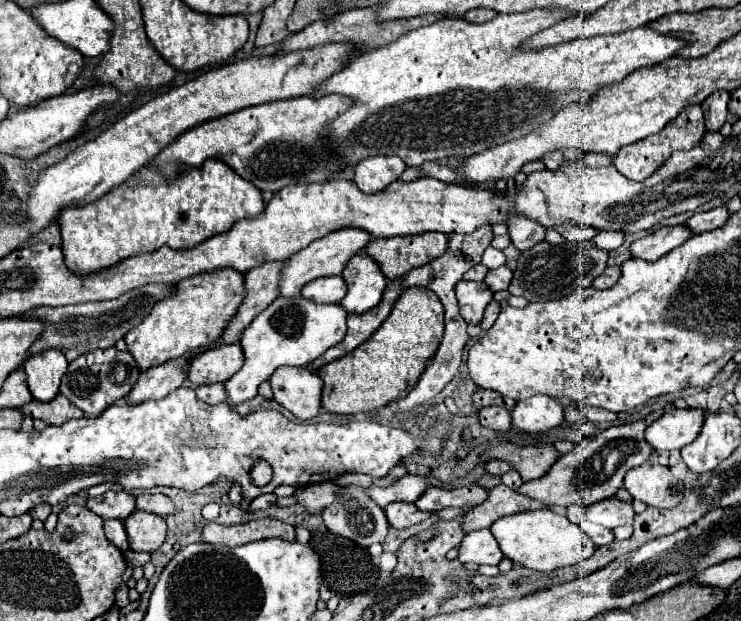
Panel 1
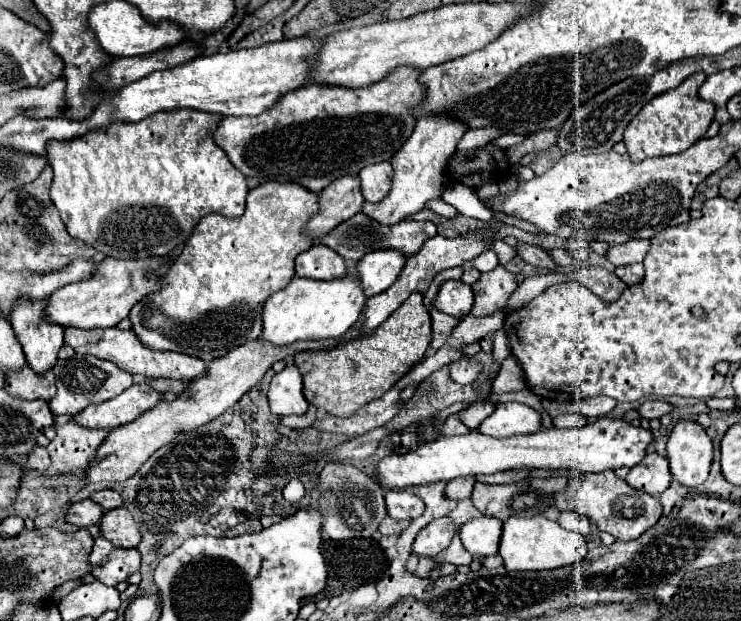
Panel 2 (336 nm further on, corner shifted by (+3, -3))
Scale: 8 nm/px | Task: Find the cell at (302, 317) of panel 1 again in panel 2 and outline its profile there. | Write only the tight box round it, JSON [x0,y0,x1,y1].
[261,271,367,345]

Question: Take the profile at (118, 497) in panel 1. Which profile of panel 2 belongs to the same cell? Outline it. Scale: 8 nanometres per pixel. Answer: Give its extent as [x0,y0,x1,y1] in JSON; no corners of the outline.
[65,499,103,529]

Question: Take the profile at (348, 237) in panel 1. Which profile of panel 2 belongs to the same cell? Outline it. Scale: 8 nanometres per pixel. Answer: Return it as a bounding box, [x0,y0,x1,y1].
[363,115,467,225]

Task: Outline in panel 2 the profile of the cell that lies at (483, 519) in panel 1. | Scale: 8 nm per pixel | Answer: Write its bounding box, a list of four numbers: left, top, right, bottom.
[411,517,455,557]

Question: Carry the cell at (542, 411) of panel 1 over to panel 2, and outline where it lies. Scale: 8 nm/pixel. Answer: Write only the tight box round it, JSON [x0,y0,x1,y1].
[479,403,541,437]

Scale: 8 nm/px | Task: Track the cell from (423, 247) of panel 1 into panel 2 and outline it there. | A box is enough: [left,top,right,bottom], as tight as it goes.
[323,213,437,261]

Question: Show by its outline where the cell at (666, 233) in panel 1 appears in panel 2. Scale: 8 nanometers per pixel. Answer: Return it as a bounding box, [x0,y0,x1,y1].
[615,263,645,285]

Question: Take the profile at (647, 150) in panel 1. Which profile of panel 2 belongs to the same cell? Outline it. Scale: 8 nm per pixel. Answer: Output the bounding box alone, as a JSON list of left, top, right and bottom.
[623,71,715,163]

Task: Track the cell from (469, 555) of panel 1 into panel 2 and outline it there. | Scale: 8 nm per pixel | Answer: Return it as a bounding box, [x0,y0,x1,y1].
[461,517,503,557]

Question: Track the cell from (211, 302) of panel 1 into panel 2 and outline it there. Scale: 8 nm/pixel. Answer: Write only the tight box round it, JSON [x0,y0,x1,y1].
[129,183,319,363]

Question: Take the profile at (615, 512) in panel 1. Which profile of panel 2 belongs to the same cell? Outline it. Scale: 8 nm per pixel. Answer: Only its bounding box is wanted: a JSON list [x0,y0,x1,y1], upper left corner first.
[553,471,663,541]

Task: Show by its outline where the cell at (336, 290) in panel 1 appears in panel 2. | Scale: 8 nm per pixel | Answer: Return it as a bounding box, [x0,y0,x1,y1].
[295,245,347,279]

